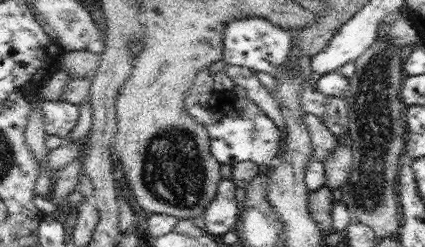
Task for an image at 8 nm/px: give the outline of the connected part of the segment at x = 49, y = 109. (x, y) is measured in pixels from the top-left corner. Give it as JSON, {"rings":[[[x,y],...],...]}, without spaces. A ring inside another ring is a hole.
{"rings":[[[42,98],[40,113],[44,115],[47,135],[56,135],[62,139],[68,137],[78,122],[78,107],[64,100],[56,102]]]}

